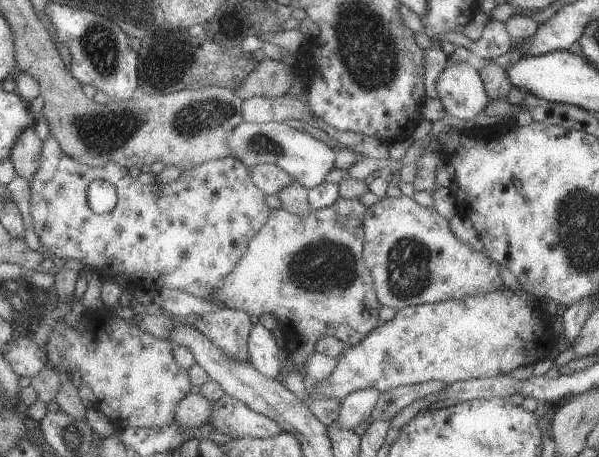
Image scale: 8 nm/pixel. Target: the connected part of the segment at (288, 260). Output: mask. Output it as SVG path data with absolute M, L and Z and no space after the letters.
M338 197L329 207L310 209L306 217L287 213L282 208L269 208L266 223L250 239L244 255L236 261L232 271L220 279L220 287L206 297L218 299L222 301L223 307L242 311L248 316L258 317L265 313L273 315L284 333L292 333L296 337L292 341L298 341L298 347L290 349L292 354L280 354L282 367L275 379L280 384L288 375L288 371L296 371L306 379L304 361L315 353L314 345L320 337L336 337L348 347L362 341L380 324L378 311L381 306L376 299L370 271L362 259L364 211L368 211L368 207L358 198L342 197Z

